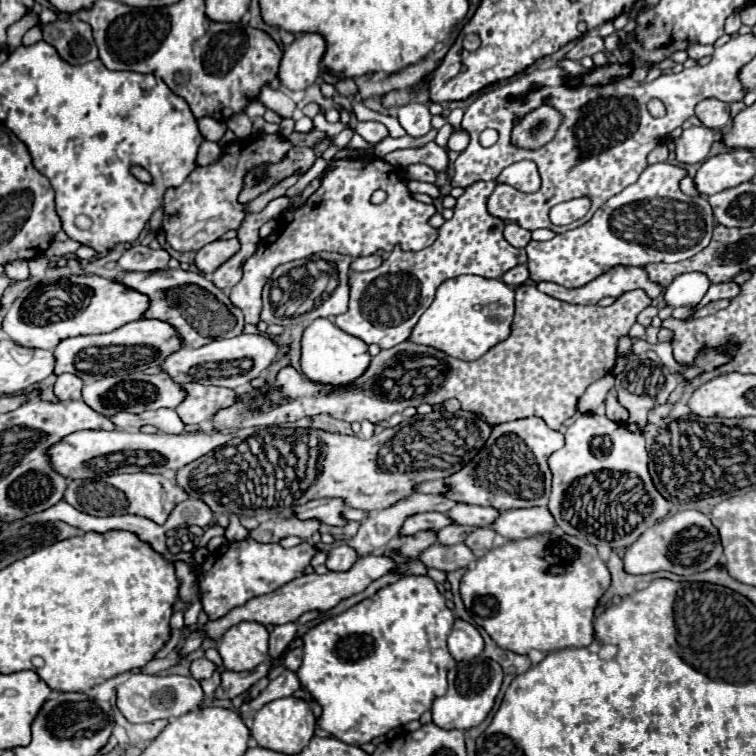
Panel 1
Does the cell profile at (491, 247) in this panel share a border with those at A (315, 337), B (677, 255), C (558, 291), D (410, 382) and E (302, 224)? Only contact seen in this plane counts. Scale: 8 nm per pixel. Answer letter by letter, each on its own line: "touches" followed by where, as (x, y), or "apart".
A: touches (348, 332)
B: touches (526, 255)
C: apart
D: touches (395, 344)
E: touches (415, 250)

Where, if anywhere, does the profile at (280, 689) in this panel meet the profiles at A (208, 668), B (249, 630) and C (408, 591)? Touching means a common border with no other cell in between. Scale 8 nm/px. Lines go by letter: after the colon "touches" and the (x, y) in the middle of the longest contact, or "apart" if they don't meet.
A: apart
B: apart
C: touches (298, 679)

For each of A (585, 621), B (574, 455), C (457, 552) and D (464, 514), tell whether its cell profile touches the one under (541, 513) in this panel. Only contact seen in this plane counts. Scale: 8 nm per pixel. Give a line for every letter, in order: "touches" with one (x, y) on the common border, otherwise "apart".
A: touches (531, 535)
B: touches (551, 516)
C: apart
D: touches (495, 519)

